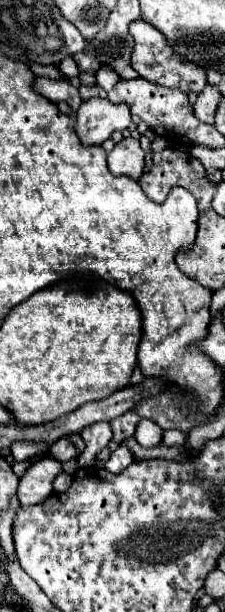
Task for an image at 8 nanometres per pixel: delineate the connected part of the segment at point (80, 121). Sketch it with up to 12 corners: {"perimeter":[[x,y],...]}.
{"perimeter":[[91,98],[75,112],[83,146],[101,146],[129,124],[127,106]]}

